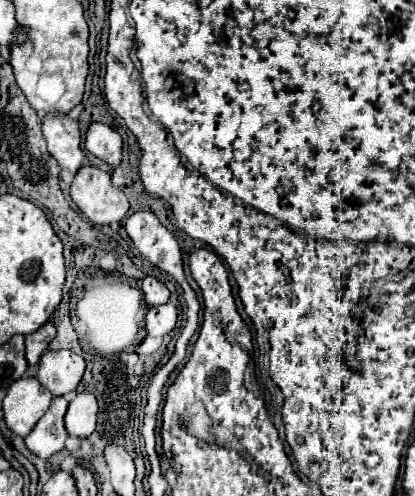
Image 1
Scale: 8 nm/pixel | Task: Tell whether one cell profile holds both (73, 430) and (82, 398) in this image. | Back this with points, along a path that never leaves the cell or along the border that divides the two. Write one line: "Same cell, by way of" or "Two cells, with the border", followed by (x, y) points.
Same cell, by way of (82, 414)

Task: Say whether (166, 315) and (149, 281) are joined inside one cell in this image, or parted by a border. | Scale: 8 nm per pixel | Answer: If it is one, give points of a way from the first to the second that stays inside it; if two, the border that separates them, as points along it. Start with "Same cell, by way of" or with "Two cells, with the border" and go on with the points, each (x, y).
Two cells, with the border (149, 307), (161, 306), (162, 304), (165, 304), (166, 302), (170, 301)

